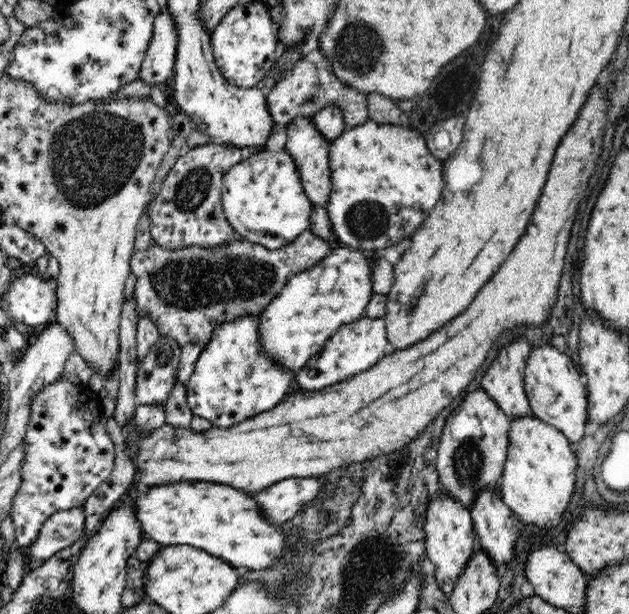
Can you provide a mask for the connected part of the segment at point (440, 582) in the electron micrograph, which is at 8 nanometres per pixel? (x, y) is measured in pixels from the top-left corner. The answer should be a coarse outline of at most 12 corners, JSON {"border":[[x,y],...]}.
{"border":[[441,495],[425,522],[426,558],[450,598],[477,548],[470,510]]}

